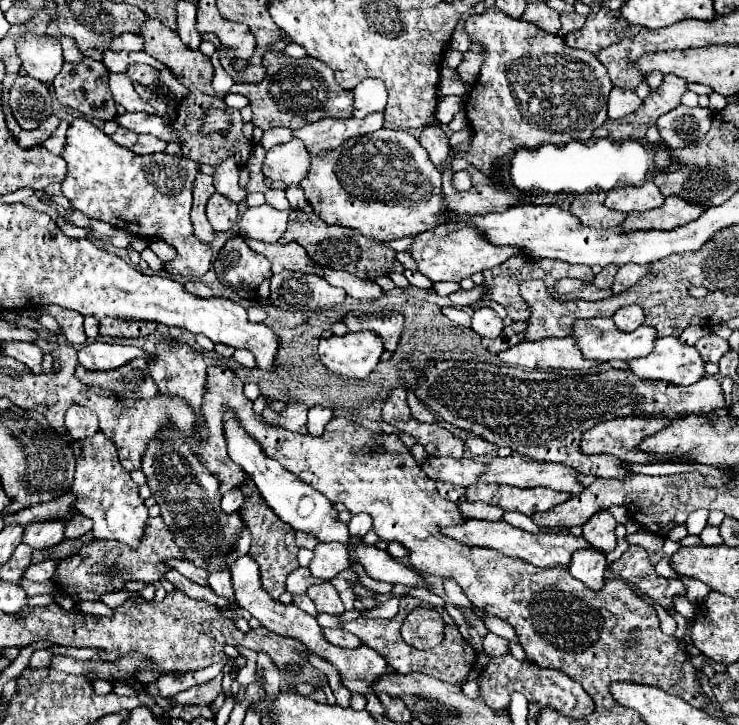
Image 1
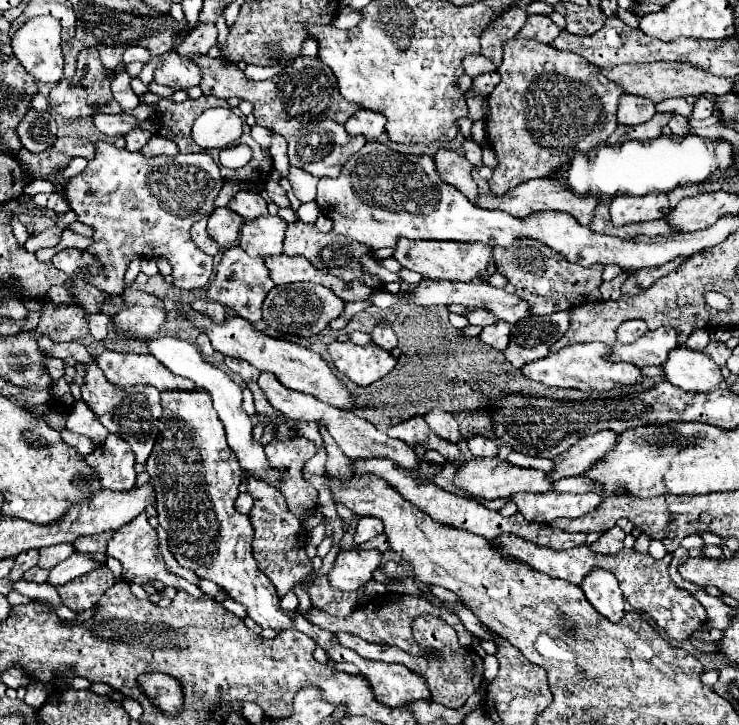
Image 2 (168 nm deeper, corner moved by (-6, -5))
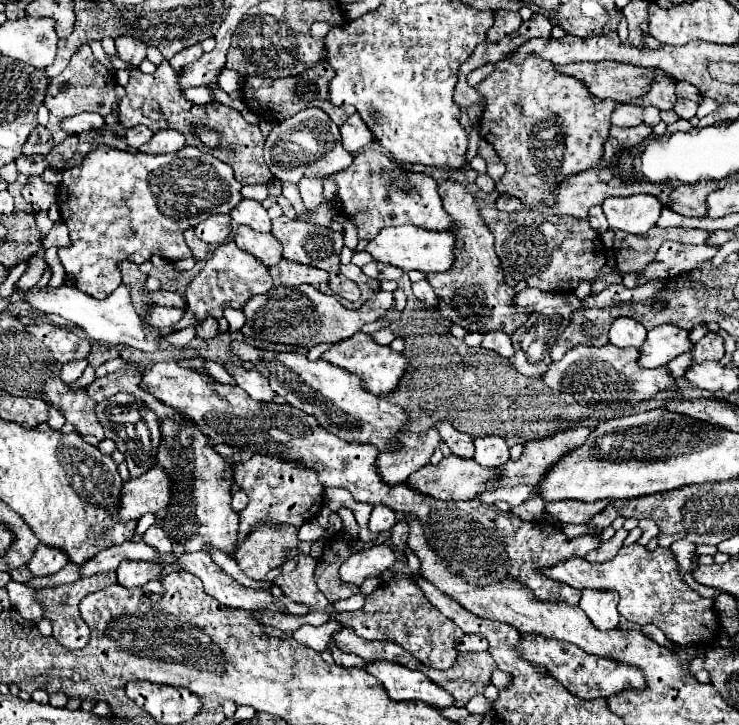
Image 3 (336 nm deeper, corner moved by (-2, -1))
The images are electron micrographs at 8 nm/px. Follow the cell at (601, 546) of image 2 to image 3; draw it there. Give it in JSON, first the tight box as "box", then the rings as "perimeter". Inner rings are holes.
{"box":[585,529,627,563],"perimeter":[[[619,529],[609,541],[601,541],[601,545],[595,551],[591,551],[585,559],[589,563],[605,563],[605,561],[613,559],[617,555],[617,551],[623,547],[623,539],[625,537],[627,537],[627,531]]]}

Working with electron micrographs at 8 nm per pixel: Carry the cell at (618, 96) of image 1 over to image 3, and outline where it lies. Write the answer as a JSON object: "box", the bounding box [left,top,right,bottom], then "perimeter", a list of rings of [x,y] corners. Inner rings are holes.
{"box":[611,103,643,127],"perimeter":[[[617,103],[611,123],[617,127],[635,127],[643,123],[643,107],[639,105],[627,105],[627,103]]]}

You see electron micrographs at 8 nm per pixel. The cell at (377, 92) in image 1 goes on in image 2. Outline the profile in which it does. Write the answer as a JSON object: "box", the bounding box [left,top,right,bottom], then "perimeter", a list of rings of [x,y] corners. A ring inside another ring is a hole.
{"box":[345,109,387,141],"perimeter":[[[361,109],[345,123],[345,129],[349,135],[365,135],[367,141],[375,141],[381,133],[385,133],[385,123],[387,119],[381,115],[381,111]]]}

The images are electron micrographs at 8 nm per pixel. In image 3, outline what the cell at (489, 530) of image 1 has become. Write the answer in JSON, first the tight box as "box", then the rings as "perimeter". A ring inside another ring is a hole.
{"box":[543,543,721,647],"perimeter":[[[639,543],[621,547],[617,559],[607,563],[589,563],[581,557],[567,559],[555,567],[543,569],[549,579],[567,583],[575,589],[599,589],[599,591],[617,591],[619,593],[619,613],[635,623],[647,625],[653,623],[659,627],[665,637],[681,647],[713,647],[717,643],[721,623],[715,611],[715,599],[705,599],[693,591],[683,577],[679,575],[679,563],[671,549],[657,547],[649,551]]]}

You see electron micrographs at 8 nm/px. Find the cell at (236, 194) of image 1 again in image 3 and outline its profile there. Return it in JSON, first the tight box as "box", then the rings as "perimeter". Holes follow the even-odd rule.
{"box":[231,199,271,233],"perimeter":[[[243,199],[233,211],[231,211],[231,219],[237,225],[247,225],[253,231],[261,231],[261,233],[269,233],[271,231],[271,219],[267,215],[267,211],[263,209],[263,205],[259,201],[251,201],[251,199]]]}

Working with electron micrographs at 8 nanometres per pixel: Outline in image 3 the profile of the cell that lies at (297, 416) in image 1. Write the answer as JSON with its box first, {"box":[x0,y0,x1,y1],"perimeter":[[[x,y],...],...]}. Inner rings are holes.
{"box":[233,455,323,551],"perimeter":[[[253,455],[249,461],[237,463],[233,469],[233,479],[237,485],[243,485],[243,491],[249,497],[249,505],[239,513],[239,541],[235,551],[239,549],[239,545],[245,541],[245,537],[249,535],[249,531],[253,531],[255,527],[261,525],[295,525],[301,527],[305,521],[313,519],[323,505],[323,485],[317,479],[315,471],[309,471],[305,467],[297,467],[291,465],[287,461],[281,461],[277,457],[267,457],[267,455]]]}

